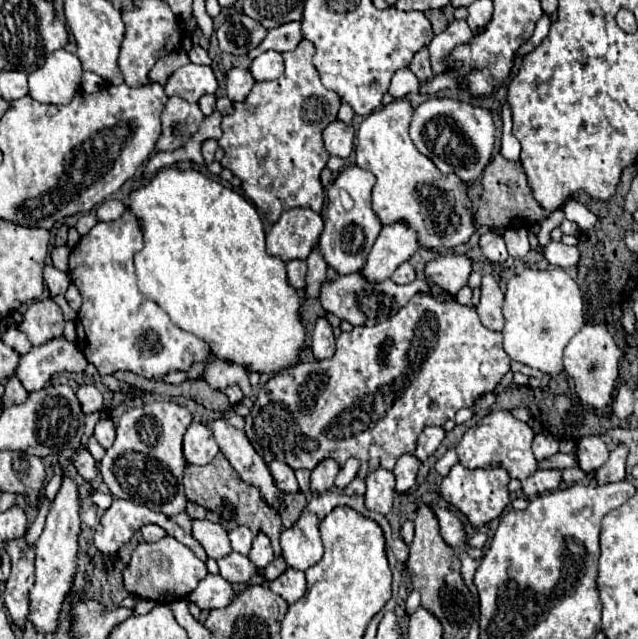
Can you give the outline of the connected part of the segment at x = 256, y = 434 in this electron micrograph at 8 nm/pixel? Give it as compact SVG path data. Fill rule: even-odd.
M415 294L407 306L403 306L393 318L387 318L375 326L355 326L351 332L341 332L341 336L337 338L337 352L331 360L315 360L315 362L299 362L291 368L285 368L283 372L275 374L259 392L249 416L245 418L245 434L249 438L249 442L253 444L253 448L257 450L257 454L269 464L273 458L275 460L283 460L285 464L289 464L293 470L299 470L299 468L307 468L307 470L313 470L319 462L323 462L323 458L335 458L335 462L339 466L343 466L343 462L347 462L347 458L359 458L361 466L359 466L359 474L357 478L365 480L367 474L371 474L371 470L377 470L377 468L383 468L383 470L393 470L395 462L399 456L403 454L409 454L415 450L415 442L417 442L417 436L421 434L421 430L425 426L443 426L447 420L455 420L455 414L459 408L469 408L479 396L487 394L487 392L493 392L493 388L501 382L501 378L509 372L509 362L511 358L507 358L507 352L503 350L503 334L501 332L493 332L489 328L485 328L475 312L475 308L469 308L469 306L463 306L459 302L451 302L451 304L441 304L437 302L433 296L429 294ZM377 394L383 394L383 402L387 406L387 412L383 416L377 418L377 422L369 424L367 418L361 418L361 420L355 420L351 414L357 410L357 408L367 408L371 406L371 398L377 396Z

